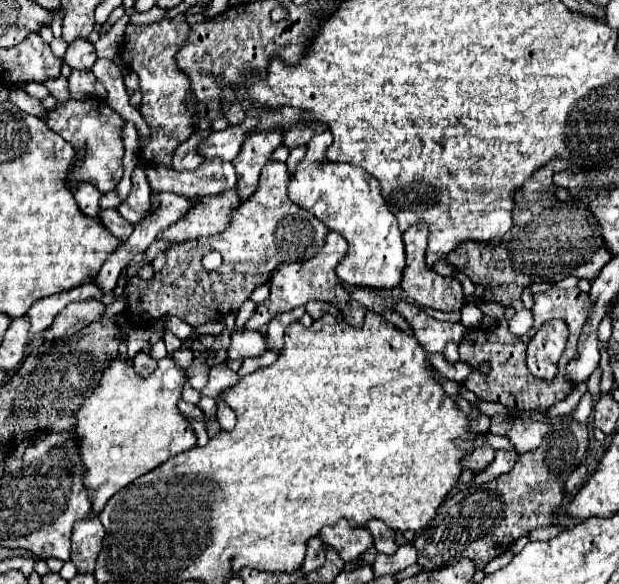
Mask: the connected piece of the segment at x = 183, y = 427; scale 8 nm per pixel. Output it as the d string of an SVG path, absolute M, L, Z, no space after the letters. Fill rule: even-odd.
M116 358L104 370L98 388L92 396L80 406L76 412L76 436L82 448L82 462L86 466L86 486L92 488L92 510L94 516L100 514L104 504L124 486L134 482L138 476L158 468L168 458L186 452L196 446L196 432L186 416L178 410L178 400L182 394L182 386L186 382L186 370L174 358L162 358L158 368L150 372L146 378L136 372L136 368L128 362L128 358Z

